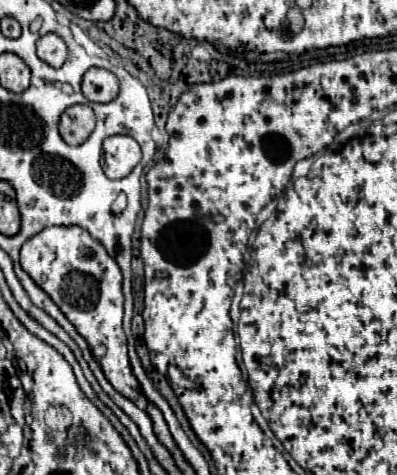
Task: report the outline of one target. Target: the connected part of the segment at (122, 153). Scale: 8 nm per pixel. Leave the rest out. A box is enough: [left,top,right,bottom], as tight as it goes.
[102,134,142,180]

